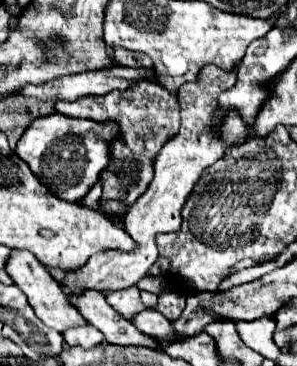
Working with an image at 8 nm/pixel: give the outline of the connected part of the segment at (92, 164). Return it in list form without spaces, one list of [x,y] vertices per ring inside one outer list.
[[[54,113],[50,117],[32,121],[30,129],[26,129],[18,141],[16,153],[22,161],[28,163],[30,171],[42,181],[42,185],[46,185],[56,197],[76,203],[98,181],[98,173],[106,169],[106,161],[110,159],[110,137],[114,137],[114,125],[96,123],[90,119],[62,117],[60,113]]]

